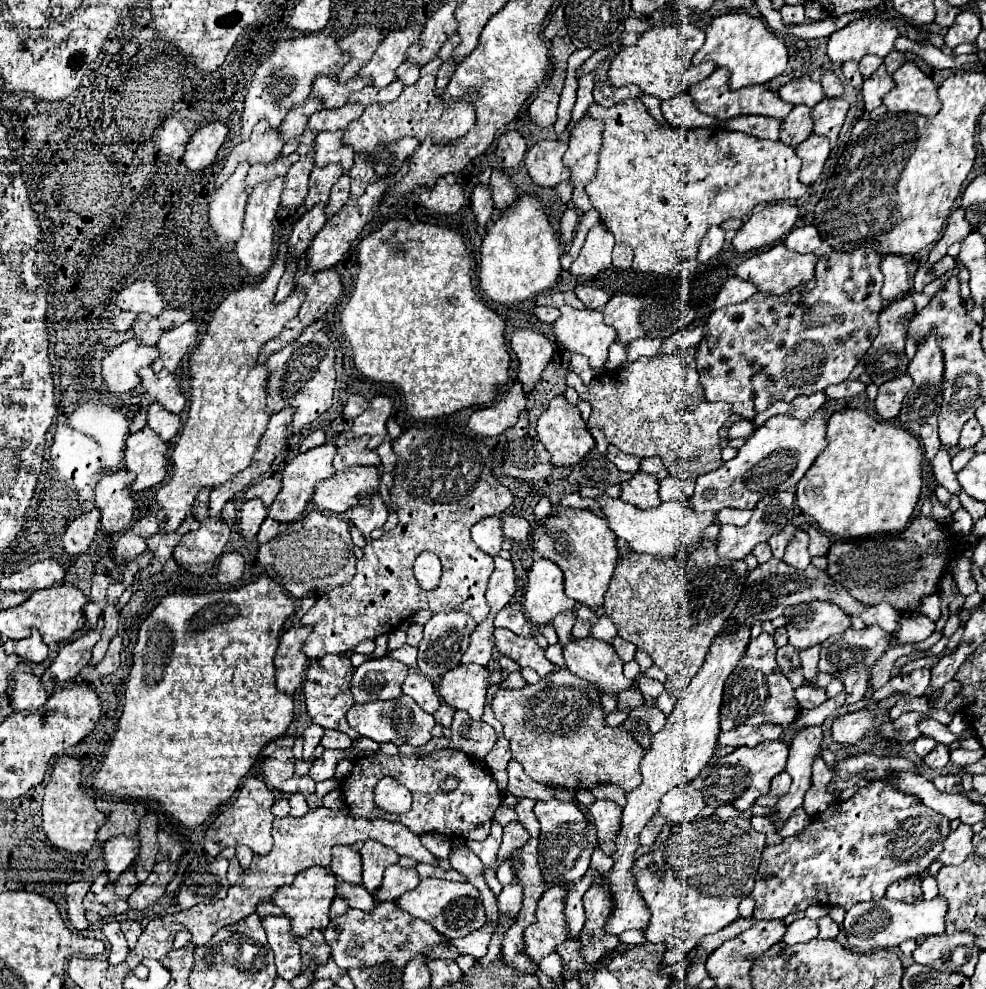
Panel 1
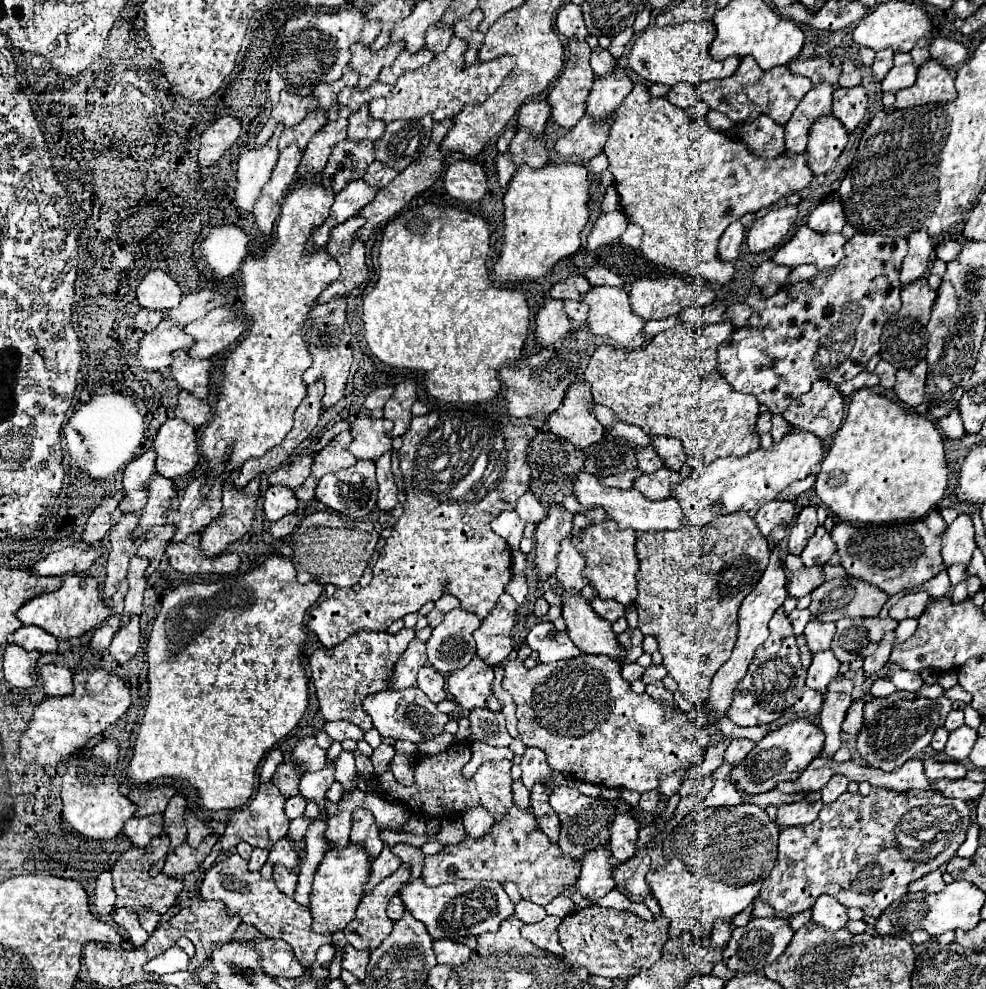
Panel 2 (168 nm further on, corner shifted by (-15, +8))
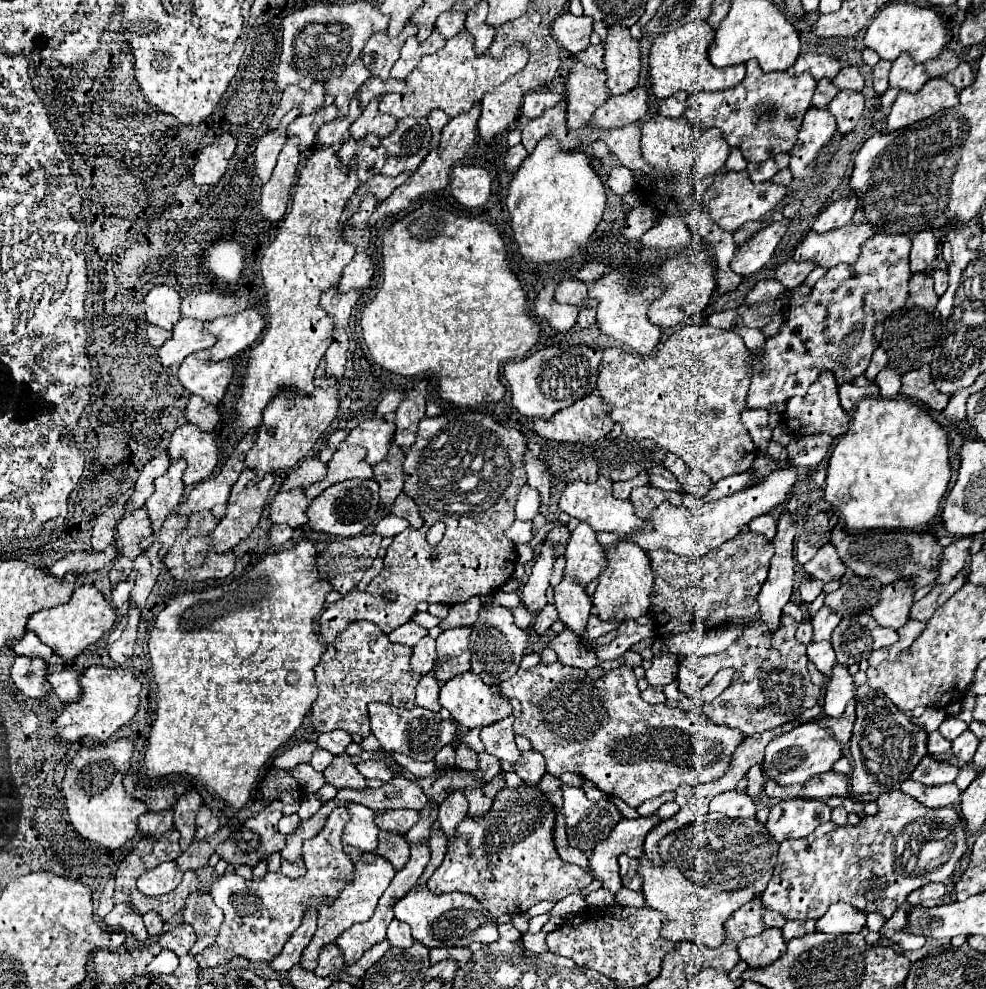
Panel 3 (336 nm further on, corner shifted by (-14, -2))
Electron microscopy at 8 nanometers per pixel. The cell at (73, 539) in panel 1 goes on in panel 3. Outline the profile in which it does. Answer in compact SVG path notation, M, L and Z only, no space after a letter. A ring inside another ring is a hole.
M120 496L118 502L114 502L110 508L106 508L94 528L92 528L92 546L94 550L104 550L108 544L114 542L114 530L116 530L116 524L120 522L120 518L124 516L124 504L128 502L128 498Z

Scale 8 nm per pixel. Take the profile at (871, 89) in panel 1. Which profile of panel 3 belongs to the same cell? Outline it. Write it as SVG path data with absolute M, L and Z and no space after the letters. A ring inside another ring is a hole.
M900 54L898 60L894 60L890 70L890 86L902 88L902 90L918 90L922 84L926 84L930 78L924 70L924 64L918 64L910 58L910 54Z

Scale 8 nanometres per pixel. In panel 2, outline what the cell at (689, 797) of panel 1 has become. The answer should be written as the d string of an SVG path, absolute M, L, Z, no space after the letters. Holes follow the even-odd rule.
M717 780L705 798L705 806L735 806L741 802L743 796L727 780Z

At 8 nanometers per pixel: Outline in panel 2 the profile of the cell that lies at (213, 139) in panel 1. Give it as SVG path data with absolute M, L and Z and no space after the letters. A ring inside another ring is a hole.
M235 116L219 118L201 136L199 164L203 164L203 166L215 164L237 142L239 134L241 134L241 124L239 124L239 120Z

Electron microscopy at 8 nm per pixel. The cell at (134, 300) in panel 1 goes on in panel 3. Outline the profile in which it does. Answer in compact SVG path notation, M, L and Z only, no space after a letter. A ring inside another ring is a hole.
M156 286L146 296L146 318L150 324L172 330L180 320L180 294L170 286Z

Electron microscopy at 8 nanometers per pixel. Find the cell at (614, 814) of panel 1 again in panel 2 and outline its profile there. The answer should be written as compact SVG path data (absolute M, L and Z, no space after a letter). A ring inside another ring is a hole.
M629 810L617 812L609 838L609 850L613 852L613 858L617 862L627 862L635 854L637 832L639 832L639 822L633 818L633 814Z

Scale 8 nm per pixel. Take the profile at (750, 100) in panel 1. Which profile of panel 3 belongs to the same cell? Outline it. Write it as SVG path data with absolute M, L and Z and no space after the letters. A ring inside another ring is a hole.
M758 62L746 64L746 78L736 88L724 92L690 94L686 102L686 118L696 132L720 128L730 148L738 148L746 162L766 162L774 154L790 152L796 142L802 118L810 108L816 80L810 74L790 76L788 72L762 72Z

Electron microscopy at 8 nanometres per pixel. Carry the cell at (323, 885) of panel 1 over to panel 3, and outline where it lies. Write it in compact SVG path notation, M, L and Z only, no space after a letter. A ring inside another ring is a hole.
M364 854L360 862L354 864L356 866L356 876L354 876L354 882L350 882L346 886L346 890L342 890L340 898L332 904L332 906L326 906L322 904L320 908L320 914L318 914L318 930L310 942L310 946L302 952L302 958L300 958L300 966L314 972L314 968L318 966L318 954L320 954L320 948L322 946L328 946L332 944L344 930L348 930L352 924L356 922L366 922L372 918L374 910L376 910L376 904L382 896L382 892L390 886L396 870L390 866L390 862L386 862L382 856L378 854Z

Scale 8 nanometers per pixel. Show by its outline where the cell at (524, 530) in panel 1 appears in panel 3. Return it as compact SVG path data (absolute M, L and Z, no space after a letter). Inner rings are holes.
M526 484L520 490L518 502L516 502L516 518L532 520L538 514L538 508L540 508L540 494L538 494L538 490L534 490Z

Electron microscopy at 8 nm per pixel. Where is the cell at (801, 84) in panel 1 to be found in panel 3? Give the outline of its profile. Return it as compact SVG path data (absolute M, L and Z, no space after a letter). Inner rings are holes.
M812 52L800 54L798 60L792 66L794 76L798 76L802 72L808 72L808 74L814 76L814 80L822 80L822 78L834 80L838 70L840 70L838 60L834 60L834 58L826 56L826 54L812 54Z

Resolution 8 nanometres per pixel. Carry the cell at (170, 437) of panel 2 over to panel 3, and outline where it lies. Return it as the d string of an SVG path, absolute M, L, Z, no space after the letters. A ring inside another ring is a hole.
M184 424L174 432L168 446L168 454L172 460L186 460L188 466L184 470L182 482L186 486L194 486L214 472L214 468L218 466L220 448L212 432L200 430L200 426Z

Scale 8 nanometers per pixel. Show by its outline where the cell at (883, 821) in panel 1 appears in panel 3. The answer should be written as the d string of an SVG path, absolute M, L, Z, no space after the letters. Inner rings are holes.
M892 790L892 792L882 794L882 796L878 798L878 808L880 808L880 812L878 812L876 816L866 816L866 818L862 818L858 826L852 826L852 824L836 826L834 822L826 822L824 826L818 826L810 836L806 836L806 838L802 838L802 840L786 840L786 842L782 842L782 844L780 844L780 850L778 850L778 864L776 864L776 868L774 868L774 874L772 874L770 882L768 882L768 888L762 892L762 900L764 900L766 908L780 912L786 920L796 920L796 918L798 918L798 920L808 920L808 918L814 918L814 920L816 920L818 916L826 914L826 910L828 910L830 904L842 900L842 902L848 902L848 904L856 906L858 910L862 910L862 912L866 912L866 914L868 914L868 912L882 912L886 918L890 918L890 916L898 910L898 906L906 900L906 896L908 896L910 892L918 890L920 886L924 886L924 884L928 884L928 882L944 882L944 880L948 880L948 878L952 876L952 872L954 872L954 868L956 868L956 862L962 860L962 856L964 856L966 850L968 850L968 846L966 846L964 822L962 822L962 818L958 816L956 810L952 810L952 808L928 808L928 806L922 806L918 800L906 796L902 790Z

